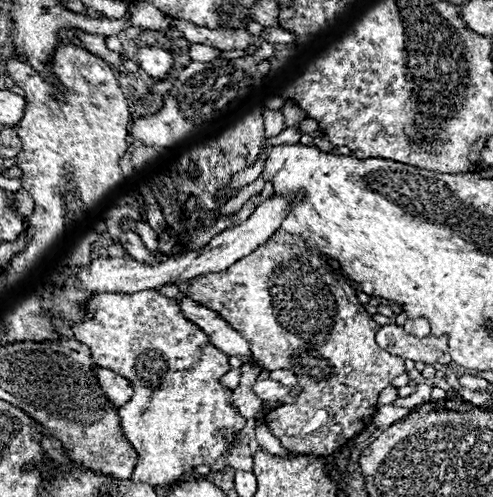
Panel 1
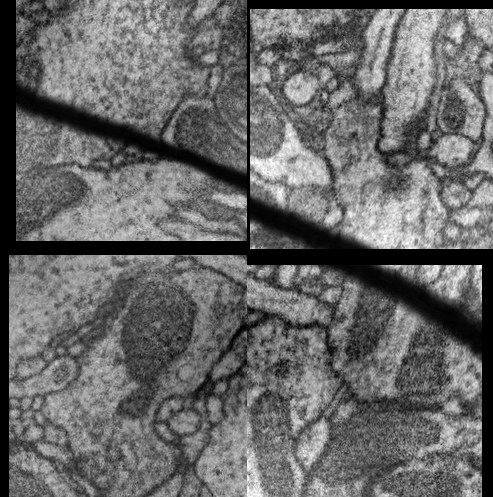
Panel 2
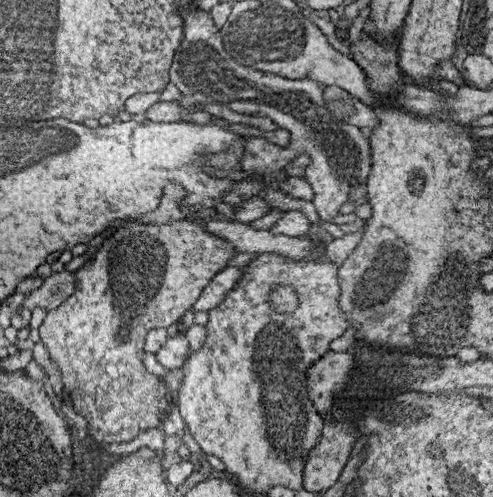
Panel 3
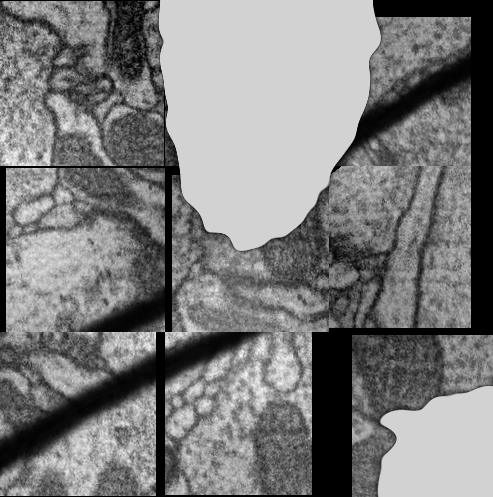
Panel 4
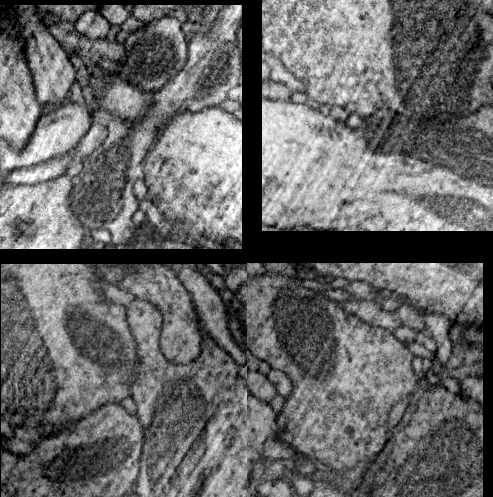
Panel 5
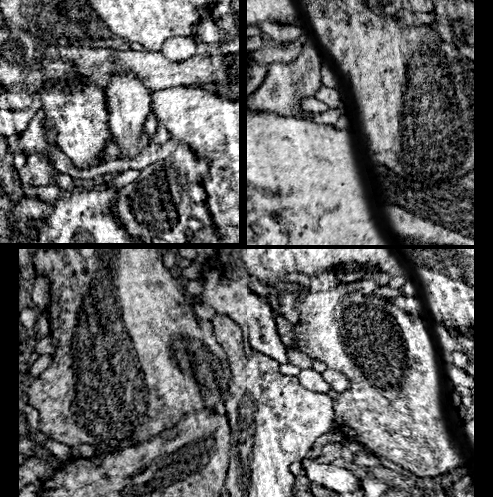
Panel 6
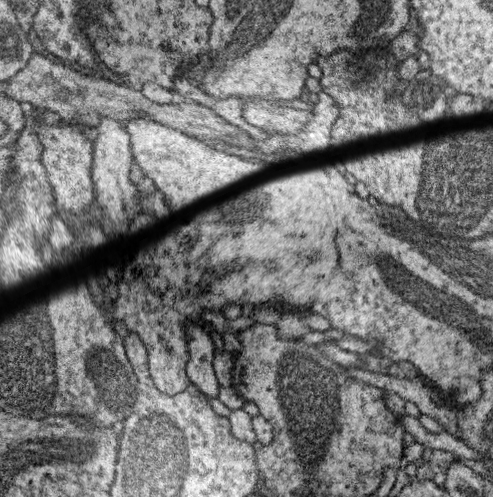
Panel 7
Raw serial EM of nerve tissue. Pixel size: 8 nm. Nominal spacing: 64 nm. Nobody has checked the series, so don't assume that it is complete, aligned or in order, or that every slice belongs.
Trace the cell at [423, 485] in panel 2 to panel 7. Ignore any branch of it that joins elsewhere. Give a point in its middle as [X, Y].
[27, 480]

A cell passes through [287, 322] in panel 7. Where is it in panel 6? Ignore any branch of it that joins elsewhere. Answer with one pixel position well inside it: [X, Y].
[367, 287]

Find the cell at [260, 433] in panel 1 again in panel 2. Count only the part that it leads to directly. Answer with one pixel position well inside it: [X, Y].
[170, 488]

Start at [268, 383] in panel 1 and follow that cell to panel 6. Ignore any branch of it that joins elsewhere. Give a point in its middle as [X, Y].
[312, 380]

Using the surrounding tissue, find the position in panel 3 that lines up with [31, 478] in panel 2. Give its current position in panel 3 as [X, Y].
[24, 407]

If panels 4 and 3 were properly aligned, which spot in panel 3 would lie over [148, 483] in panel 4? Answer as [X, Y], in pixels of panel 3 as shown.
[484, 252]

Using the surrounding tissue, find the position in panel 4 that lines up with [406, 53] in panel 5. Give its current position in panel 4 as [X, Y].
[423, 355]

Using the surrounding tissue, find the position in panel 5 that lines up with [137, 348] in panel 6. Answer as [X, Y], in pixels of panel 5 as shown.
[42, 333]

